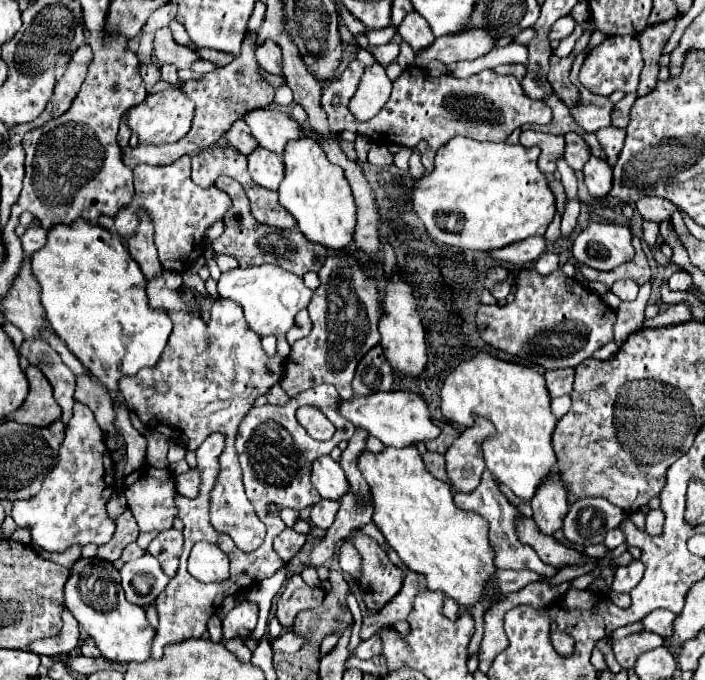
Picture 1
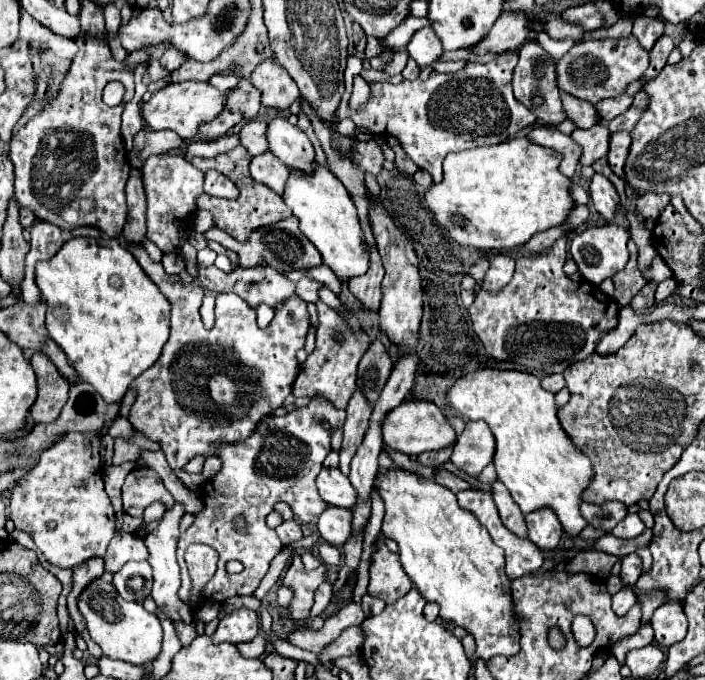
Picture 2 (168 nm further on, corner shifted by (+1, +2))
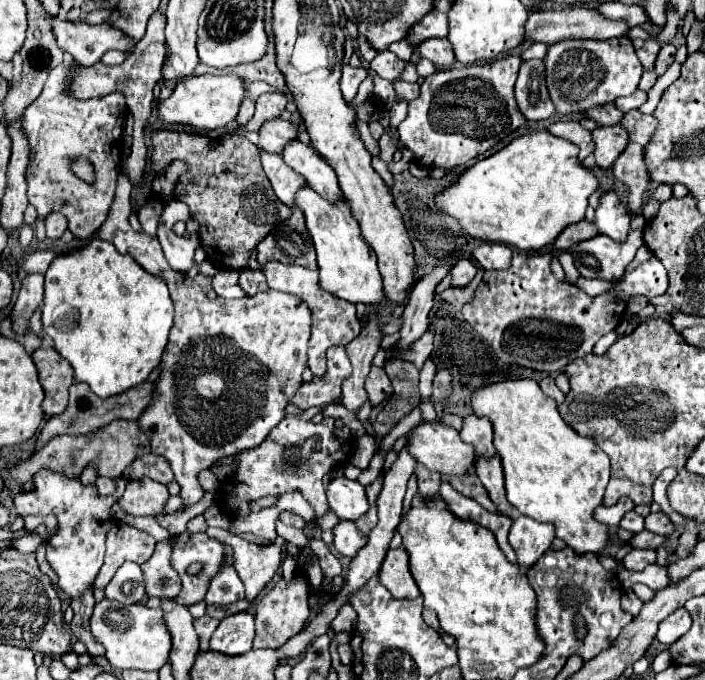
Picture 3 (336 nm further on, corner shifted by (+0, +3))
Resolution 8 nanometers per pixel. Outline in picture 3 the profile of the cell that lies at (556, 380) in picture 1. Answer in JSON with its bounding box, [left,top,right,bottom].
[538,376,564,404]

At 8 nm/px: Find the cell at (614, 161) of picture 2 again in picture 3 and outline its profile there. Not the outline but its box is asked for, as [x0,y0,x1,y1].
[612,142,650,212]

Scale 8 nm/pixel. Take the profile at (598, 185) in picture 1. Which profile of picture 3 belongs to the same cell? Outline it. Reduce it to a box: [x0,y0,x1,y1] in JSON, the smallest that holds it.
[596,192,630,242]

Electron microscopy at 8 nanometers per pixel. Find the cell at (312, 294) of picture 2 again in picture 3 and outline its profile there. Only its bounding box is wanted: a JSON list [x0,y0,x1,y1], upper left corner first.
[248,249,362,376]

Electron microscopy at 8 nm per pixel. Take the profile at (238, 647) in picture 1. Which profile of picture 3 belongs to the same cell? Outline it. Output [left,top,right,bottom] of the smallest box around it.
[254,568,310,648]

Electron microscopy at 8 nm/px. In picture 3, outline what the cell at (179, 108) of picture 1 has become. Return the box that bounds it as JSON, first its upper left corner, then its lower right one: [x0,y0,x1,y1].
[158,74,246,132]

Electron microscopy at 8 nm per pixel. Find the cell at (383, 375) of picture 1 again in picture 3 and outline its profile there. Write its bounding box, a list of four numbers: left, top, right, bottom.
[366,366,392,406]

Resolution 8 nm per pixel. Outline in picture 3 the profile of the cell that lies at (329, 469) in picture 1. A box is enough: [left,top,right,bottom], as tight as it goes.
[326,478,368,520]

